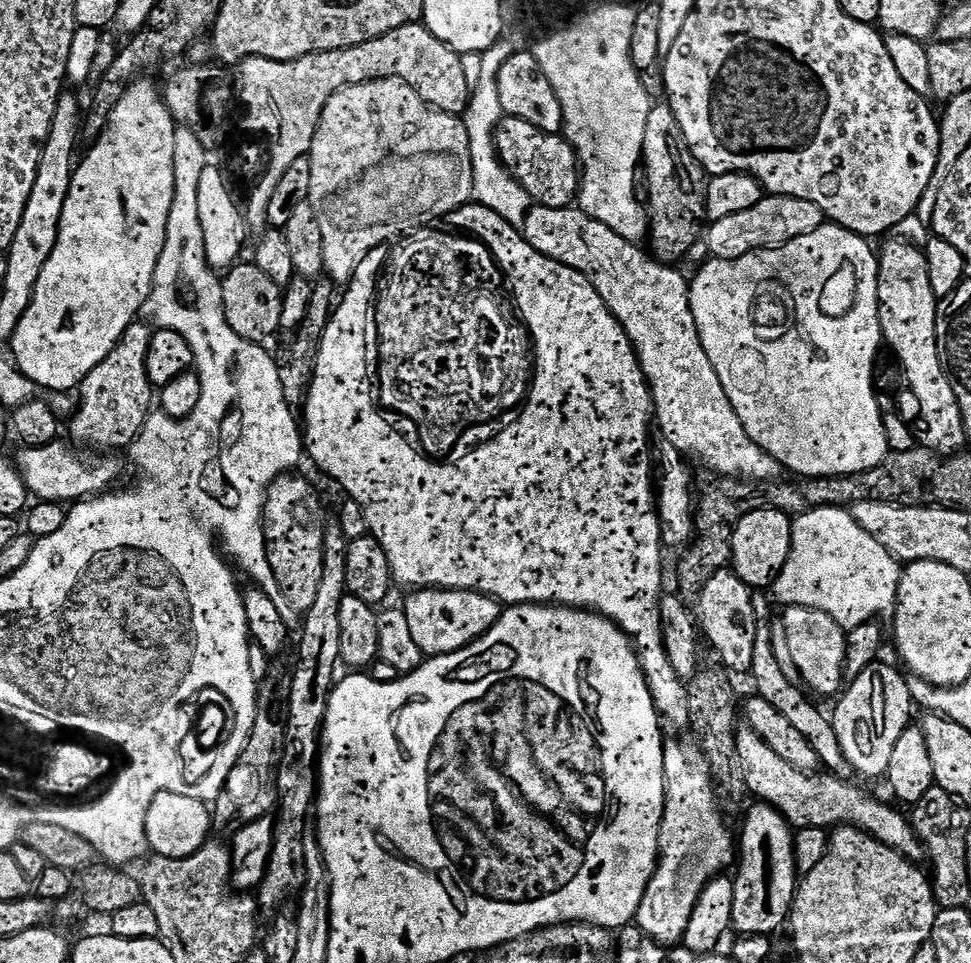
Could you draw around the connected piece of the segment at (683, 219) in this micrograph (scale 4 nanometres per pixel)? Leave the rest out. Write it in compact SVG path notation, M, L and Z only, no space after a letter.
M666 102L653 103L650 114L646 118L642 172L643 175L644 172L648 175L646 211L648 213L648 231L653 248L651 248L651 251L656 259L661 262L676 262L672 260L680 260L683 256L687 257L701 239L702 229L706 224L704 196L708 192L709 177L706 175L703 166L694 158L694 154L682 134L682 126L678 126L678 118L674 118L674 110Z

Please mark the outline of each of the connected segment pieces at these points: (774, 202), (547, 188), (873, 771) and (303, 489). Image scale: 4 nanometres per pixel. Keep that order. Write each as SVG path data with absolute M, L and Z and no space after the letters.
M765 195L758 206L750 206L750 210L741 210L739 214L730 214L727 218L711 221L707 225L708 254L718 260L742 258L742 254L750 254L763 248L777 248L794 238L802 238L802 234L814 234L814 230L821 228L825 222L822 210L818 210L814 202L789 196Z
M505 116L496 127L496 153L539 207L567 208L577 199L582 169L572 143L563 135L546 134L522 118Z
M877 662L855 676L835 701L836 709L830 712L830 719L834 734L838 734L842 754L846 754L853 773L883 777L890 766L890 757L894 755L894 745L913 723L914 703L909 677L903 674L888 664Z
M285 474L275 484L268 485L264 498L264 537L282 598L290 602L297 614L303 614L314 606L318 585L322 583L326 515L315 486L296 475L300 474Z

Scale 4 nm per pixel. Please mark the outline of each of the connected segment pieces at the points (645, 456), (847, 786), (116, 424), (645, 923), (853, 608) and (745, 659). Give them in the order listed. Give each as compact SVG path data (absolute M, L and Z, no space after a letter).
M469 202L463 204L458 210L454 210L446 217L446 224L449 224L449 229L455 230L460 234L467 234L469 237L475 238L480 241L481 244L488 247L489 252L492 253L492 259L496 261L503 279L512 287L512 296L516 299L515 311L518 313L519 319L522 321L523 327L526 329L527 335L530 337L531 347L534 349L534 375L530 380L530 387L528 395L519 409L516 421L513 422L509 428L504 428L496 437L493 438L489 444L480 444L473 452L465 454L461 460L456 460L453 464L444 464L448 462L437 462L435 459L429 458L415 443L412 444L395 428L394 425L388 424L388 420L382 413L376 409L376 400L372 397L372 388L374 392L374 384L368 381L368 336L370 340L370 321L373 319L374 313L374 301L378 295L378 285L381 283L381 273L386 268L386 252L384 248L375 248L370 250L370 254L366 254L366 258L362 258L362 262L358 262L358 270L352 275L351 280L348 281L346 287L343 289L342 295L339 297L338 303L333 307L332 316L328 319L328 325L326 330L322 334L320 339L320 349L318 350L318 362L314 366L314 378L312 379L312 385L308 391L308 397L304 403L302 409L302 435L304 437L304 447L306 449L307 459L312 459L326 475L332 480L337 480L338 483L344 487L344 496L349 500L358 502L358 506L362 506L362 514L366 514L366 522L368 523L368 531L382 546L382 550L386 550L386 558L390 558L390 570L392 571L392 579L397 585L405 584L408 590L419 590L421 588L453 588L454 590L470 590L471 592L481 592L484 596L490 596L493 600L500 601L501 605L511 606L513 604L550 604L553 606L567 606L570 608L578 608L581 610L595 610L600 615L606 617L608 620L613 620L615 624L628 635L628 639L631 640L633 648L636 649L640 657L640 668L644 672L645 678L648 680L648 689L650 694L654 698L656 703L656 711L660 713L661 717L665 721L668 720L676 728L687 729L689 727L688 720L688 686L686 681L682 679L679 674L674 670L674 666L670 664L670 658L666 654L666 646L664 645L664 639L662 638L662 630L660 629L660 598L662 595L662 589L660 587L664 584L664 552L662 547L662 529L660 526L660 514L656 510L656 496L654 495L654 461L652 458L652 446L654 443L653 437L648 437L651 432L654 432L654 409L652 407L652 389L648 386L648 379L644 376L643 370L640 368L640 363L636 357L636 351L634 346L630 342L630 338L626 334L626 330L623 326L616 321L614 314L606 306L606 302L602 302L602 298L594 290L594 286L584 277L581 272L574 270L570 266L566 266L562 262L558 262L554 258L550 258L546 254L538 254L538 250L534 250L534 246L530 246L530 242L526 242L523 231L517 225L506 222L506 218L498 218L498 214L494 214L494 210L490 210L486 206L475 202Z
M747 726L737 727L736 741L738 742L738 762L742 765L742 778L746 782L749 793L759 803L769 804L778 810L793 829L827 828L837 826L860 828L873 836L878 842L890 846L894 851L902 853L905 858L913 862L925 859L926 853L916 831L912 829L911 819L899 812L899 807L891 808L880 800L875 800L868 792L863 792L856 782L845 782L839 776L831 774L809 774L802 770L794 770L790 762L782 757L770 746L766 746L764 739L756 731Z
M133 322L114 350L86 374L78 389L76 410L70 417L72 425L66 428L73 445L84 450L131 449L154 408L154 385L146 374L146 354L152 334L153 329L147 323Z
M669 739L664 745L664 813L660 827L660 859L656 861L656 869L646 886L646 894L638 906L634 921L635 927L642 929L659 944L676 946L683 941L686 926L690 926L690 916L694 914L698 898L704 893L706 885L717 876L727 873L728 867L733 867L738 852L734 847L734 832L732 836L724 819L725 813L718 807L712 768L703 752L691 752L686 745Z
M811 508L792 521L790 554L786 566L782 566L778 574L774 593L781 600L781 605L822 610L822 614L830 614L830 618L834 618L840 628L851 630L864 623L879 621L882 616L887 617L896 611L901 571L901 561L893 558L886 546L878 542L878 538L867 533L849 509Z
M725 570L710 578L694 604L703 639L712 643L713 650L720 655L719 663L733 673L736 671L748 674L752 670L756 641L756 607L752 601L753 595L753 589L743 584L736 577L735 571Z

